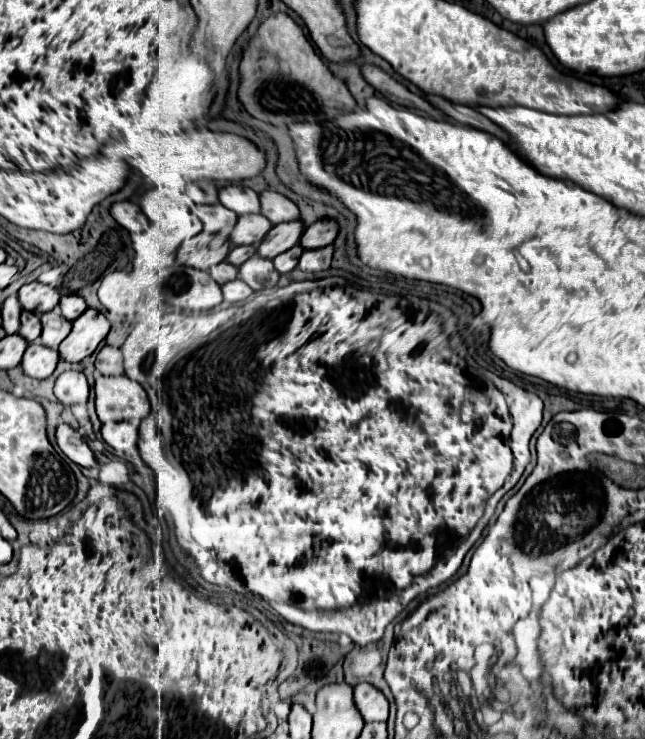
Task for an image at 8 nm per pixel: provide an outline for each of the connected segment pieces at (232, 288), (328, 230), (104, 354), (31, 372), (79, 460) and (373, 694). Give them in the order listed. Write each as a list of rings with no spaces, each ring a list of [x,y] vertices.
[[[234,278],[232,282],[226,282],[226,284],[222,286],[222,292],[224,292],[224,300],[226,300],[226,302],[236,304],[236,302],[246,300],[246,298],[252,294],[252,288],[250,288],[246,282],[242,282],[240,278]]]
[[[324,218],[324,220],[318,220],[318,222],[314,222],[312,226],[308,226],[308,228],[304,230],[304,234],[300,236],[300,242],[298,242],[298,244],[300,244],[304,250],[324,248],[324,246],[328,246],[328,244],[334,242],[336,234],[338,234],[338,224],[336,224],[334,220]]]
[[[104,346],[96,354],[96,370],[104,376],[122,374],[122,354],[114,346]]]
[[[32,342],[32,344],[28,344],[20,366],[22,366],[24,374],[30,378],[48,378],[54,372],[58,360],[60,360],[60,356],[56,350],[46,348],[40,342]]]
[[[60,422],[56,426],[56,442],[60,450],[76,464],[80,466],[94,466],[94,454],[84,442],[84,438],[66,422]]]
[[[358,684],[354,688],[354,704],[360,710],[364,722],[388,720],[388,700],[372,684]]]

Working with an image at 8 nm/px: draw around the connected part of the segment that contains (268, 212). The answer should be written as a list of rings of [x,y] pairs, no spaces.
[[[262,192],[260,194],[260,212],[272,222],[272,224],[280,224],[280,222],[292,222],[298,220],[300,210],[296,208],[294,202],[290,202],[288,198],[284,198],[278,192]]]

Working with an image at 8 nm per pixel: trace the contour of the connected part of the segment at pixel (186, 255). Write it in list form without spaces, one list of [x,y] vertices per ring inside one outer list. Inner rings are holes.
[[[196,234],[180,244],[176,252],[176,262],[182,266],[192,266],[196,270],[208,270],[220,264],[230,252],[230,242],[222,234]]]

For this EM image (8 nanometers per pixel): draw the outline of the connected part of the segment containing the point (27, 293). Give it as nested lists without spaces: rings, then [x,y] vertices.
[[[30,282],[20,288],[18,298],[20,298],[20,304],[24,310],[30,310],[34,314],[44,314],[58,306],[60,292],[48,284]]]

